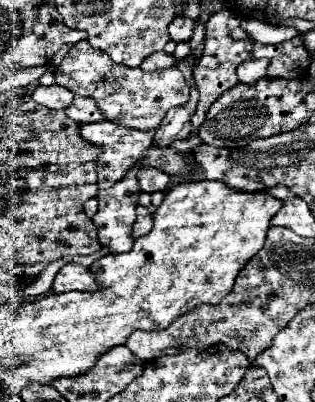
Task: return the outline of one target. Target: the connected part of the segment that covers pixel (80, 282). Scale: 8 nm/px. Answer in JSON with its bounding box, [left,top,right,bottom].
[52,265,96,293]

